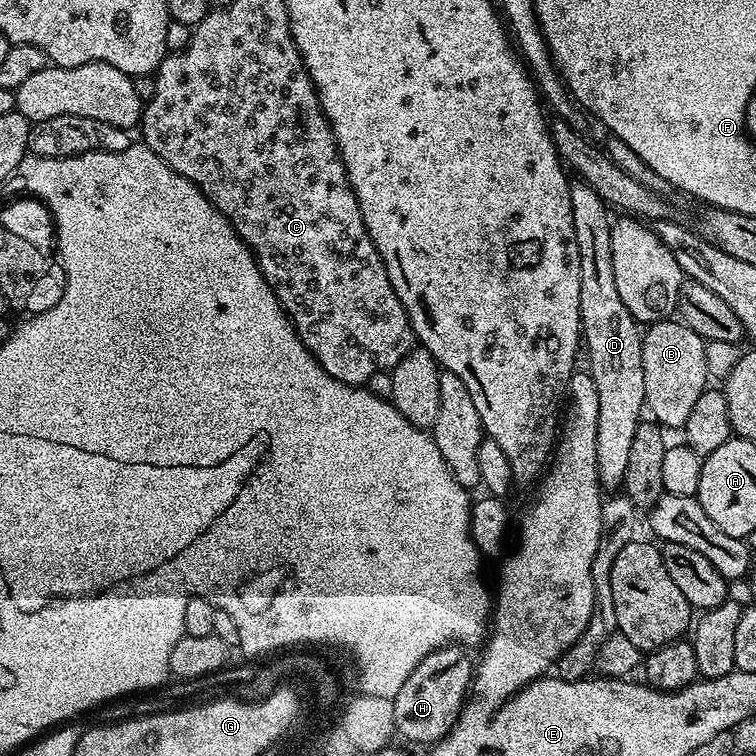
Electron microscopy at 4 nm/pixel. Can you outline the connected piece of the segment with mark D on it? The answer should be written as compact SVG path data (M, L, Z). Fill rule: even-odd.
M573 183L570 187L570 210L574 218L574 238L578 242L580 259L580 327L582 344L588 348L588 364L594 382L598 386L598 474L605 489L619 489L624 482L626 462L630 459L630 442L642 423L640 411L645 411L645 379L642 368L642 328L626 310L626 305L618 294L618 285L614 283L614 262L610 254L610 234L613 221L608 220L609 205L605 204L588 184Z

